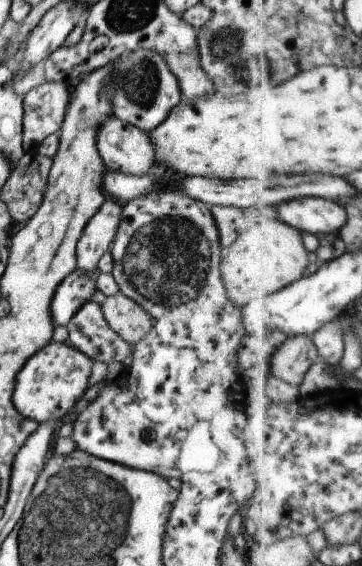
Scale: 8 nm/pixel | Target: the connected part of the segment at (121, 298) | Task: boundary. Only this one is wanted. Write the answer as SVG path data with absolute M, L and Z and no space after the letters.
M119 293L108 296L101 311L109 329L128 346L136 346L151 329L151 316L138 303Z

